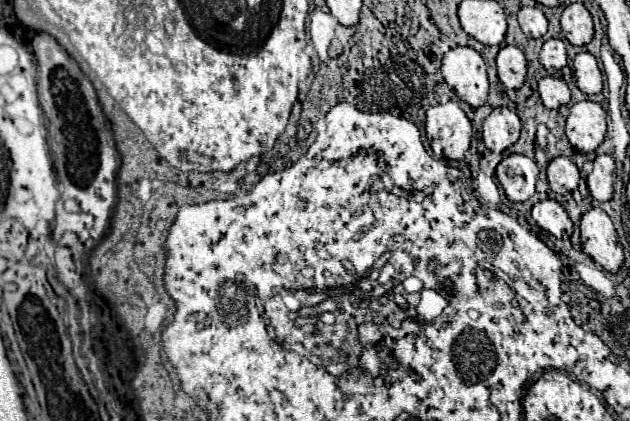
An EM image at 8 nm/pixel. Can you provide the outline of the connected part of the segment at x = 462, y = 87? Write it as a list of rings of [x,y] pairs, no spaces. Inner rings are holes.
[[[454,47],[442,57],[440,67],[444,81],[456,91],[460,101],[466,101],[472,109],[482,107],[488,99],[488,75],[486,63],[472,47]]]

